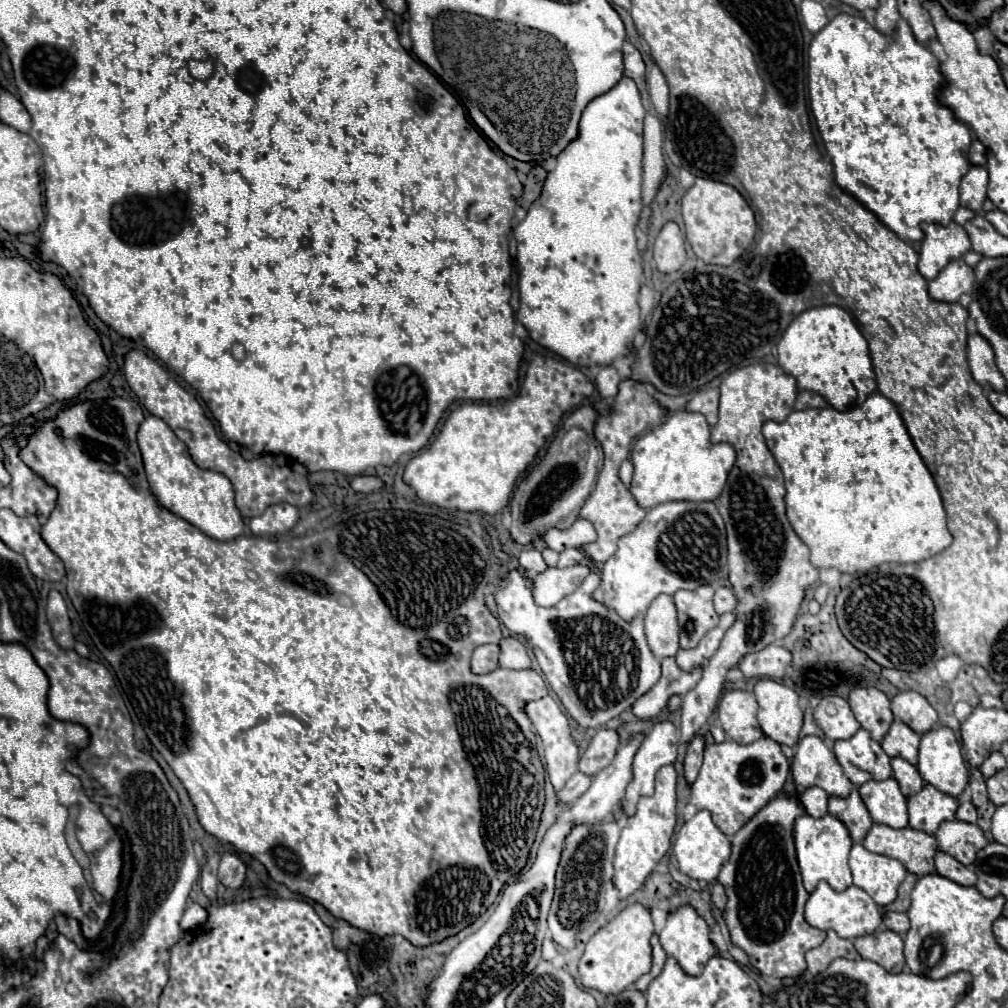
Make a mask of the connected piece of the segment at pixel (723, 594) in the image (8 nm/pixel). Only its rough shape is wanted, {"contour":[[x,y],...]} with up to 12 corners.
{"contour":[[729,587],[715,591],[713,603],[719,615],[731,613],[737,599]]}

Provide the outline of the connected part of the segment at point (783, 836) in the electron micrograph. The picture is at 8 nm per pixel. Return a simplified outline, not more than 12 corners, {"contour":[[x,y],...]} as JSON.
{"contour":[[799,799],[735,833],[717,881],[733,943],[759,973],[807,969],[825,931],[803,919]]}

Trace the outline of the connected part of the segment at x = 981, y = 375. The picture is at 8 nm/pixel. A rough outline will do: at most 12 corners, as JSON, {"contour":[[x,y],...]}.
{"contour":[[979,333],[969,335],[967,359],[983,389],[1005,391],[993,349]]}

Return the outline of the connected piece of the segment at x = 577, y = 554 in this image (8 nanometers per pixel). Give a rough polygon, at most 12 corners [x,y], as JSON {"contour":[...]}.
{"contour":[[569,547],[561,553],[557,567],[583,561],[581,549]]}

